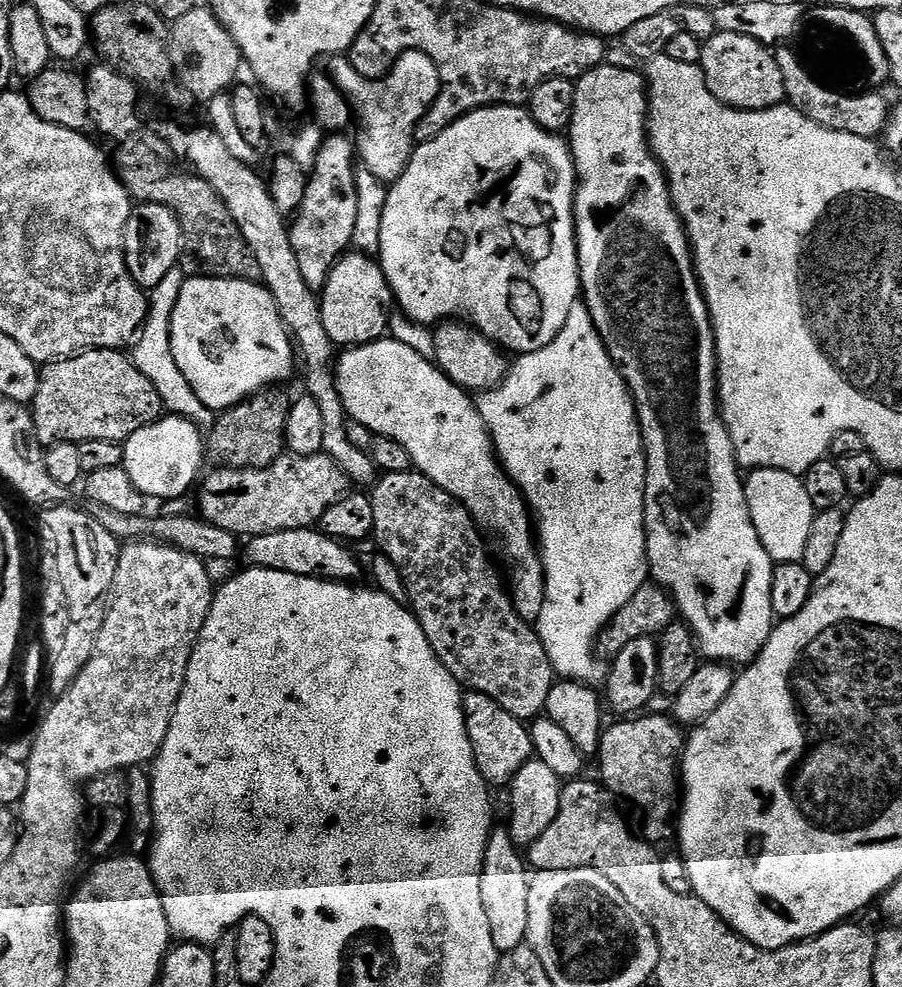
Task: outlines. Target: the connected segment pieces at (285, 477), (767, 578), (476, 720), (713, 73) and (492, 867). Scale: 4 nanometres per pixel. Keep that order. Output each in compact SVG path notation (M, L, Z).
M328 455L279 456L265 468L220 466L216 476L203 477L200 488L201 519L233 532L238 538L274 534L278 530L302 530L320 524L322 514L334 506L350 488L344 472Z
M601 66L590 70L585 76L575 81L576 101L574 102L574 114L572 115L572 126L568 129L566 136L570 141L572 150L572 161L576 168L576 253L578 254L578 266L580 267L580 291L582 293L582 303L588 309L589 318L594 322L610 358L616 364L617 370L622 374L622 378L628 383L628 391L632 394L632 401L636 403L636 417L640 423L640 433L644 439L644 457L648 463L648 473L646 474L646 486L644 487L644 533L648 539L648 566L650 576L655 583L665 589L669 596L676 602L679 615L683 617L692 633L696 635L696 643L703 655L712 662L723 662L729 666L747 666L756 659L764 649L764 643L770 638L774 627L774 617L770 606L770 582L772 581L773 562L766 554L762 542L758 538L758 530L754 530L754 522L750 518L750 510L746 506L746 494L744 493L744 480L742 479L742 469L736 462L736 447L732 445L732 439L728 433L728 428L724 425L724 417L720 414L720 402L718 399L718 373L716 370L716 335L712 329L712 315L708 312L708 304L704 301L704 291L700 289L700 279L696 276L696 261L692 255L692 245L688 243L688 229L685 221L680 221L680 216L676 213L676 208L672 205L672 192L668 189L669 177L665 169L660 167L659 160L652 154L648 142L648 93L646 91L646 80L643 75L631 72L628 68L608 68Z
M471 690L463 693L464 721L468 731L468 741L474 754L474 762L482 774L485 784L511 785L514 777L521 775L524 767L533 759L532 734L525 721L514 718L494 698L486 698L486 694Z
M717 31L710 39L702 42L702 58L699 67L703 70L703 78L710 94L714 95L728 108L740 111L756 112L759 109L773 108L785 101L785 83L782 80L782 70L778 69L773 51L754 38L734 32Z
M497 827L488 837L482 870L482 910L486 910L486 922L490 922L490 938L494 938L497 953L509 952L527 941L530 914L529 879L530 872L526 867L525 857L513 840L511 831L507 827Z

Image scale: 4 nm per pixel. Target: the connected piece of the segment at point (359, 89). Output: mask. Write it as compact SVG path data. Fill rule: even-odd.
M406 50L392 64L391 68L379 78L363 76L354 70L351 59L347 55L331 57L327 61L327 75L340 89L340 93L348 100L352 107L355 123L360 123L360 133L354 136L354 148L358 153L358 160L364 163L364 168L376 180L381 180L384 186L391 186L412 161L412 154L417 147L416 127L423 116L428 113L428 107L438 98L440 93L440 68L424 52Z

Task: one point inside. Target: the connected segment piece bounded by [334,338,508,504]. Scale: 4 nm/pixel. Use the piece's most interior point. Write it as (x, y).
(395, 393)

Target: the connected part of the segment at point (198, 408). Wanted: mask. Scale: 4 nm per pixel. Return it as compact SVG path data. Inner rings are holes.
M169 267L164 273L162 282L158 282L158 286L151 289L150 307L143 327L131 345L130 355L134 366L142 374L146 374L146 378L150 378L154 390L158 390L161 405L169 413L185 416L187 420L192 421L201 429L208 430L214 423L214 413L200 401L198 394L194 394L182 370L178 370L178 362L174 362L174 354L170 346L170 322L174 314L174 306L178 302L178 294L182 294L185 279L185 273L182 274L178 269Z

